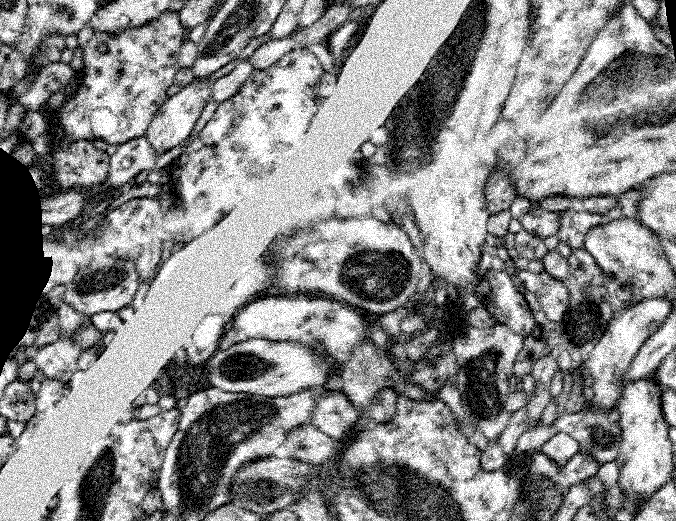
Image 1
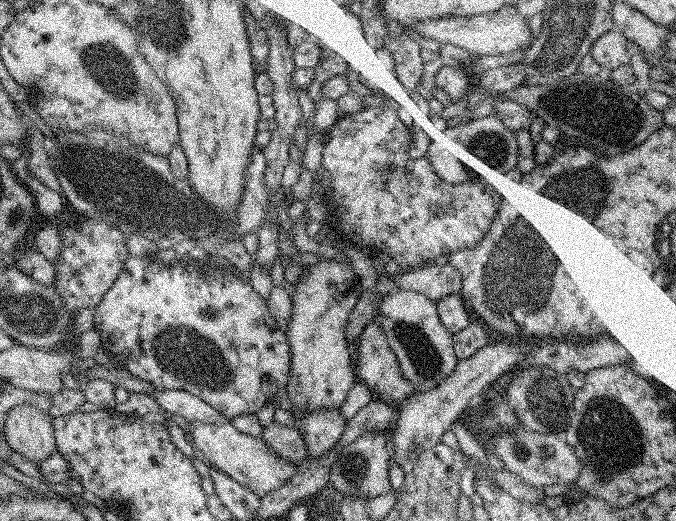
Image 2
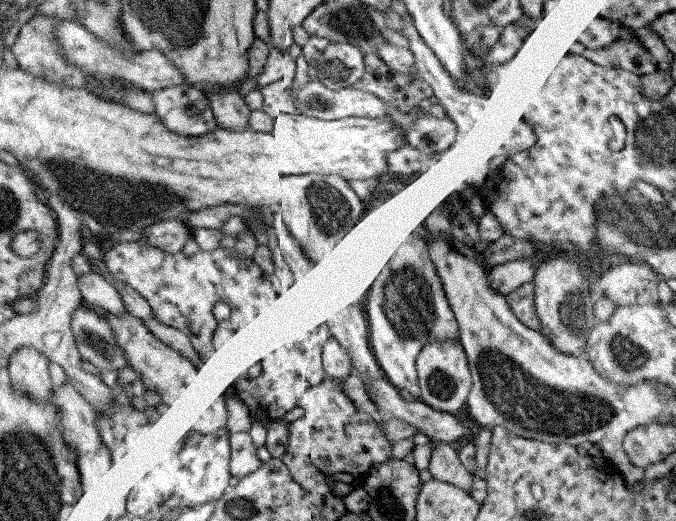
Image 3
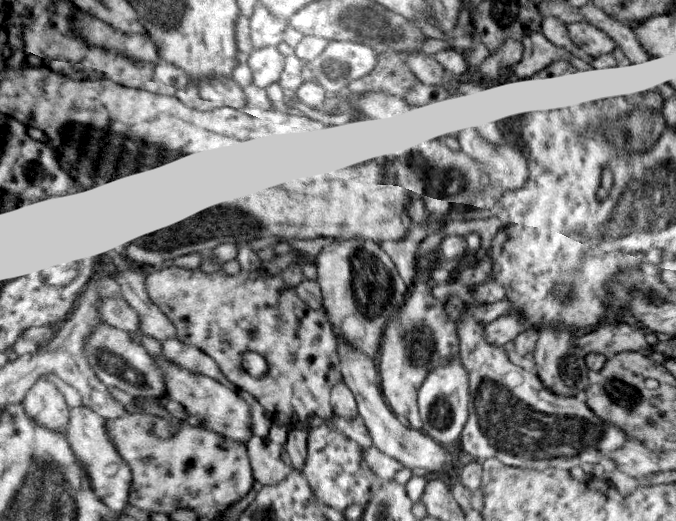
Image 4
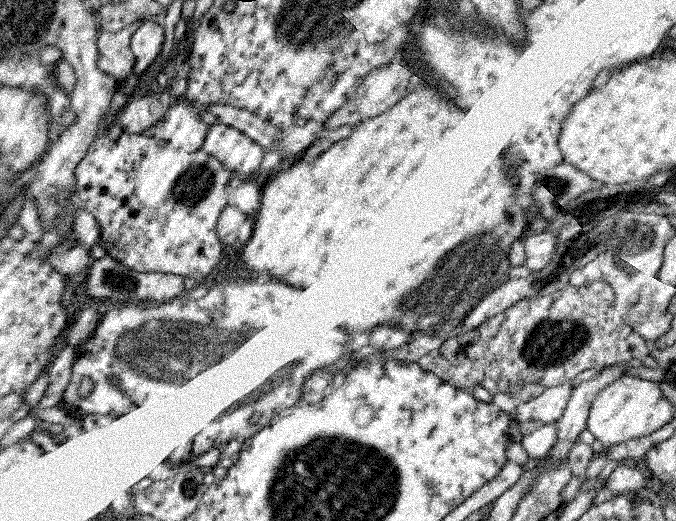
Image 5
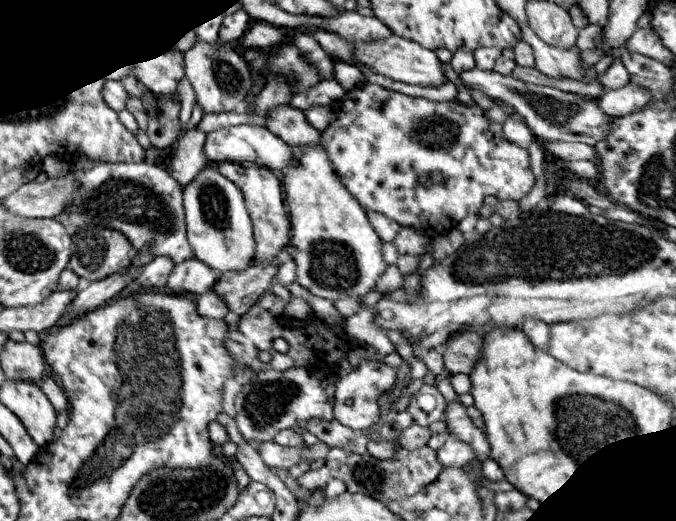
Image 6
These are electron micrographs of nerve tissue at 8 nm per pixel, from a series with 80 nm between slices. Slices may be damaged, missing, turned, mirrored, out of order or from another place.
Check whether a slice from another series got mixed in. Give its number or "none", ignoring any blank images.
5

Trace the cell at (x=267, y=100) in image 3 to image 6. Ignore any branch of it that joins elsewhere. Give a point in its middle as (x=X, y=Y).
(x=457, y=424)

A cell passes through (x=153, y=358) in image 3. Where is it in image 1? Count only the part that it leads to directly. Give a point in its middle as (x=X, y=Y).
(x=172, y=126)

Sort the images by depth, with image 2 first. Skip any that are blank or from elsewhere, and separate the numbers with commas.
2, 6, 1, 4, 3

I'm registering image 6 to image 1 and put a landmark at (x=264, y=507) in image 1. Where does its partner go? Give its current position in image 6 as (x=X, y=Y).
(x=79, y=269)

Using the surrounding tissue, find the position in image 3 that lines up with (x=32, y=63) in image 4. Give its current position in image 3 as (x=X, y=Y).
(x=8, y=71)

